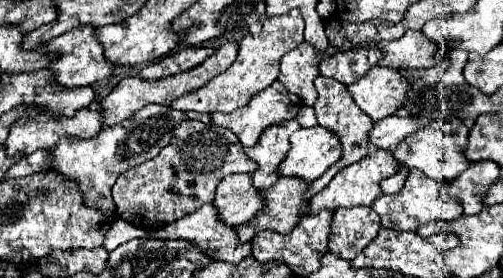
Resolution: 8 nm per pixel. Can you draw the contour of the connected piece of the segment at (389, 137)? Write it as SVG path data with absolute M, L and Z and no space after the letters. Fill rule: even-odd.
M390 115L386 119L374 121L374 127L368 135L368 141L376 149L390 149L390 147L396 147L404 137L408 137L410 133L414 133L422 127L424 127L424 123L420 119Z

